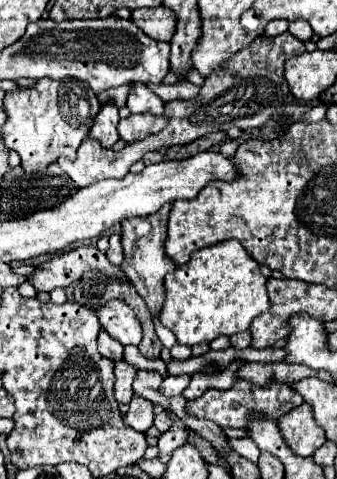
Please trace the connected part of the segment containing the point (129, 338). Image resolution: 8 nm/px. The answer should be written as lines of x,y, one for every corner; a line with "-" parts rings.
111,300
97,314
99,314
101,326
109,332
109,336
119,340
123,346
127,346
127,344
139,346
141,324
139,324
135,312
123,300

